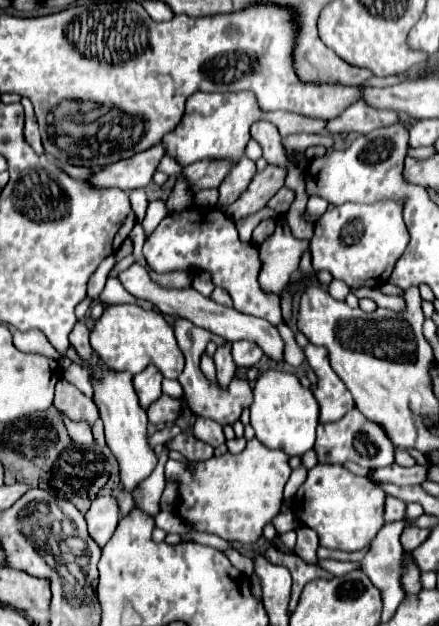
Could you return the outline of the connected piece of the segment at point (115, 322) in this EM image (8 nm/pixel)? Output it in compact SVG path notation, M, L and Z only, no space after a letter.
M106 305L102 317L90 335L92 349L104 359L104 363L116 371L130 371L132 375L144 371L154 363L166 379L176 379L184 369L184 355L176 343L174 329L166 319L154 311L140 305Z

